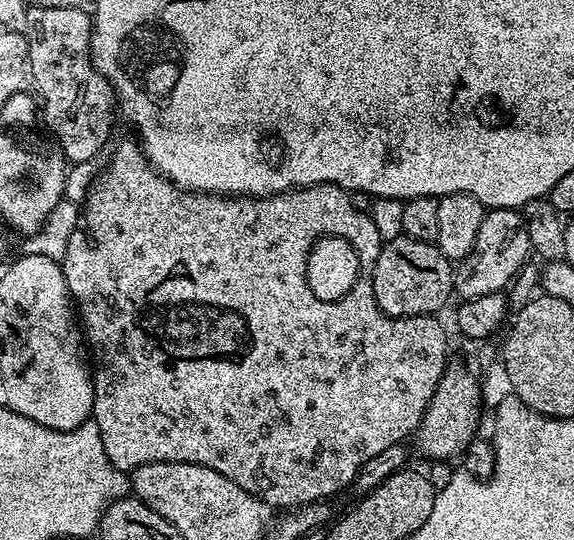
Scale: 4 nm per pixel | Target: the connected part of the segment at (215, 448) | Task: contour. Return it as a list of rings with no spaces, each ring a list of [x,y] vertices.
[[[119,142],[114,155],[109,156],[108,163],[110,164],[106,168],[104,166],[101,168],[100,174],[93,182],[92,190],[86,196],[84,206],[80,211],[80,225],[72,233],[72,237],[69,238],[67,252],[64,253],[61,264],[66,284],[70,290],[71,300],[76,308],[77,318],[80,320],[81,330],[84,332],[85,342],[92,352],[92,363],[94,366],[92,371],[94,380],[92,421],[100,429],[100,441],[104,441],[104,453],[108,457],[108,461],[112,461],[112,465],[116,469],[130,473],[133,472],[134,468],[140,465],[148,465],[149,463],[199,463],[208,469],[216,469],[216,473],[224,473],[224,477],[228,477],[228,481],[236,481],[236,485],[240,485],[240,489],[252,493],[259,501],[268,504],[271,509],[278,509],[278,507],[286,507],[282,509],[297,509],[303,503],[317,503],[329,500],[331,498],[329,495],[336,494],[341,487],[346,487],[349,483],[351,486],[357,480],[362,466],[368,461],[372,461],[372,457],[376,457],[376,453],[384,453],[384,449],[409,440],[413,436],[414,432],[418,430],[418,423],[424,417],[424,413],[436,393],[436,385],[440,385],[440,377],[445,373],[448,366],[445,329],[437,323],[437,318],[434,315],[409,315],[403,319],[394,319],[392,316],[384,314],[376,305],[374,290],[369,278],[366,277],[359,277],[356,285],[352,285],[352,289],[343,299],[337,299],[331,303],[315,299],[314,294],[308,289],[306,284],[306,255],[310,252],[314,242],[317,239],[325,238],[326,235],[340,235],[344,241],[348,241],[348,245],[352,245],[352,249],[356,251],[356,257],[362,269],[373,268],[376,257],[380,257],[380,249],[384,241],[376,229],[376,221],[372,221],[369,213],[363,208],[361,211],[350,200],[353,199],[351,192],[345,191],[344,188],[337,187],[331,183],[300,187],[283,191],[281,195],[267,195],[265,197],[227,197],[225,195],[211,195],[204,191],[183,191],[182,188],[174,186],[174,182],[171,179],[164,178],[161,173],[155,171],[146,162],[146,154],[143,153],[141,146],[137,142]]]

